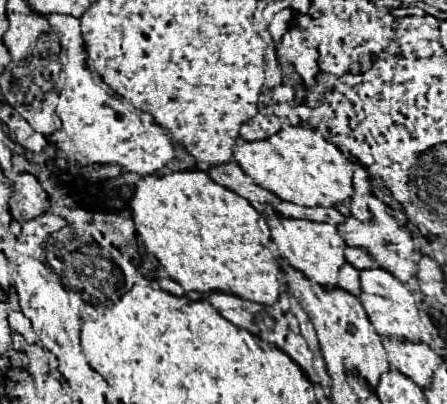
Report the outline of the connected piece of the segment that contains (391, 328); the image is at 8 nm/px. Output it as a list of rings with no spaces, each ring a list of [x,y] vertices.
[[[367,268],[361,272],[361,294],[359,300],[381,338],[393,336],[401,340],[419,340],[419,310],[407,284],[399,282],[381,268]]]

